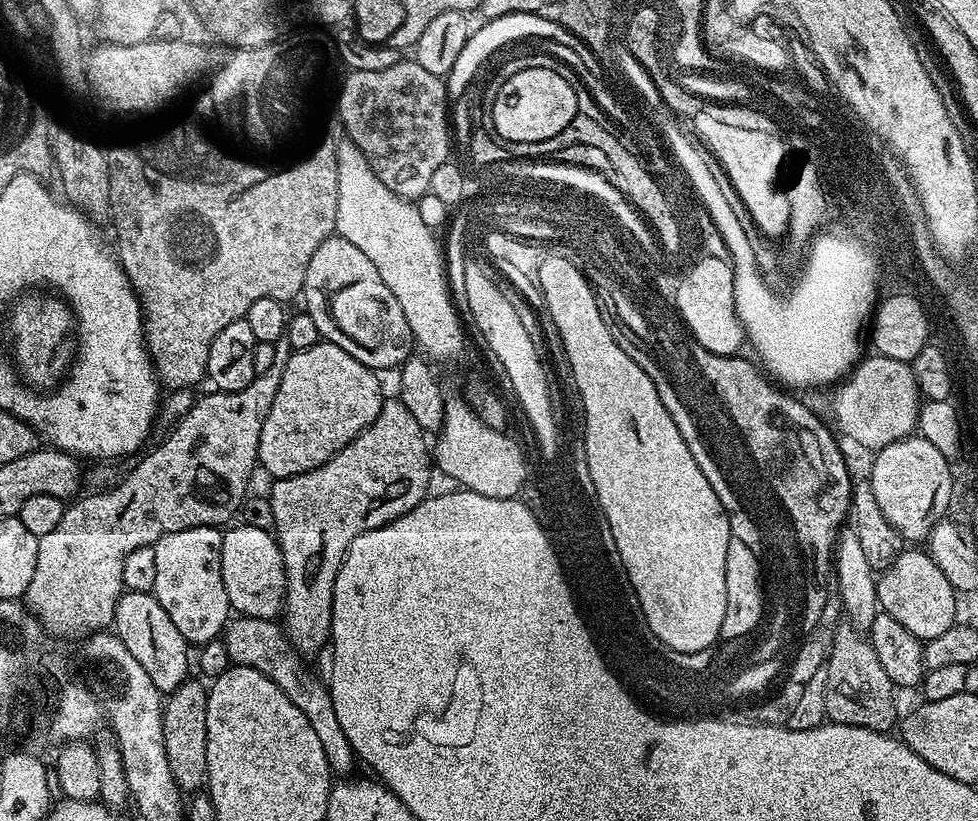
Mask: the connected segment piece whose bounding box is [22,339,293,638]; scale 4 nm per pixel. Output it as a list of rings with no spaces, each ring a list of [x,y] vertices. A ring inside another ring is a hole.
[[[279,340],[274,344],[274,362],[270,362],[270,370],[257,372],[246,390],[227,395],[212,390],[209,396],[200,396],[193,408],[175,421],[176,429],[153,452],[145,451],[135,461],[137,464],[111,487],[92,490],[88,492],[89,496],[73,499],[65,507],[58,526],[38,537],[34,578],[30,578],[30,586],[22,600],[40,621],[45,633],[83,638],[107,629],[116,618],[116,607],[124,588],[122,565],[130,550],[138,550],[138,546],[155,546],[166,534],[178,530],[190,530],[194,526],[214,528],[229,523],[227,520],[239,510],[248,492],[252,475],[258,472],[262,422],[266,422],[266,414],[270,414],[270,406],[274,406],[274,394],[278,394],[278,386],[282,383],[282,370],[286,370],[286,362],[290,362],[292,354],[290,342]]]

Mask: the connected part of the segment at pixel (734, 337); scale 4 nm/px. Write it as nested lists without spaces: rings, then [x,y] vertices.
[[[699,257],[693,263],[688,276],[679,288],[678,307],[682,309],[680,313],[681,321],[684,321],[686,326],[690,326],[691,329],[696,331],[698,342],[702,346],[706,346],[706,350],[710,350],[714,354],[722,354],[723,356],[735,356],[741,351],[740,347],[745,347],[744,326],[738,314],[735,313],[732,266],[727,259]]]

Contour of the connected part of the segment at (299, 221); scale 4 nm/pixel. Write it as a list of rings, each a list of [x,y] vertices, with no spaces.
[[[288,36],[277,38],[266,46],[254,46],[253,48],[230,48],[219,42],[208,44],[195,44],[188,38],[174,40],[157,40],[155,38],[146,42],[134,42],[134,46],[122,46],[121,44],[110,44],[107,42],[97,43],[97,48],[87,53],[88,62],[88,83],[91,95],[98,105],[98,120],[108,127],[108,144],[106,140],[106,151],[108,153],[108,181],[110,182],[110,221],[116,227],[116,248],[120,265],[124,267],[124,272],[128,276],[128,281],[132,284],[132,289],[136,292],[140,300],[140,310],[142,313],[142,327],[144,329],[144,342],[148,345],[148,355],[152,357],[152,367],[156,369],[156,375],[163,387],[168,390],[177,388],[192,388],[201,379],[205,379],[208,370],[208,359],[210,358],[210,346],[230,322],[238,322],[250,310],[251,304],[258,302],[258,298],[274,298],[291,302],[299,297],[304,291],[304,279],[306,278],[306,266],[310,266],[310,258],[314,258],[314,250],[322,246],[329,236],[336,232],[336,215],[338,214],[338,156],[339,146],[342,143],[342,119],[338,111],[338,84],[332,81],[332,72],[342,68],[342,60],[332,49],[332,44],[324,36]]]

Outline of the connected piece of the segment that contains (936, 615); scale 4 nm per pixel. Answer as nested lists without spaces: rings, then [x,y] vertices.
[[[927,551],[901,552],[899,558],[879,573],[876,581],[878,590],[878,602],[882,611],[890,614],[890,618],[902,622],[910,634],[917,636],[921,642],[930,638],[938,638],[950,626],[957,623],[955,614],[955,596],[957,591],[950,586],[946,574],[938,570],[938,566],[932,561]]]

